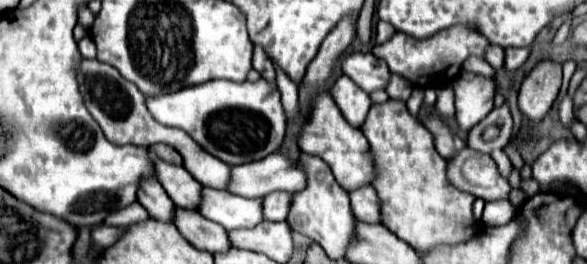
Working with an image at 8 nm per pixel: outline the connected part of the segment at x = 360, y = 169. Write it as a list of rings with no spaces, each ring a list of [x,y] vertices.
[[[324,91],[318,93],[312,99],[312,111],[310,111],[308,121],[302,125],[302,131],[300,131],[300,137],[298,137],[298,147],[304,153],[322,157],[328,163],[328,167],[332,169],[338,185],[346,191],[368,185],[374,177],[374,163],[372,163],[372,157],[366,153],[368,141],[366,141],[364,133],[360,129],[352,127],[342,117],[342,113],[336,107],[336,103],[332,101],[332,97]]]

